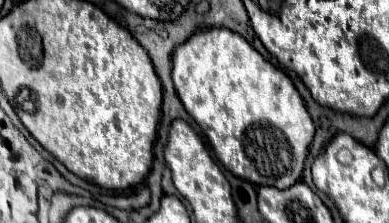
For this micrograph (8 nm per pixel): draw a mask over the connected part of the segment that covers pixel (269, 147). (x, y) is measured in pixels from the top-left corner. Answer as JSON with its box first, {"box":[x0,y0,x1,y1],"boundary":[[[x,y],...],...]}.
{"box":[173,27,315,189],"boundary":[[[203,27],[173,51],[173,83],[185,111],[195,119],[217,159],[233,175],[253,183],[287,189],[301,179],[315,127],[291,79],[265,61],[239,33],[225,27]]]}

